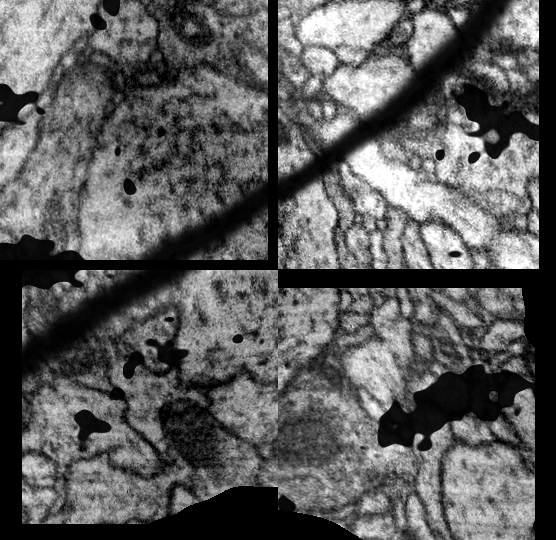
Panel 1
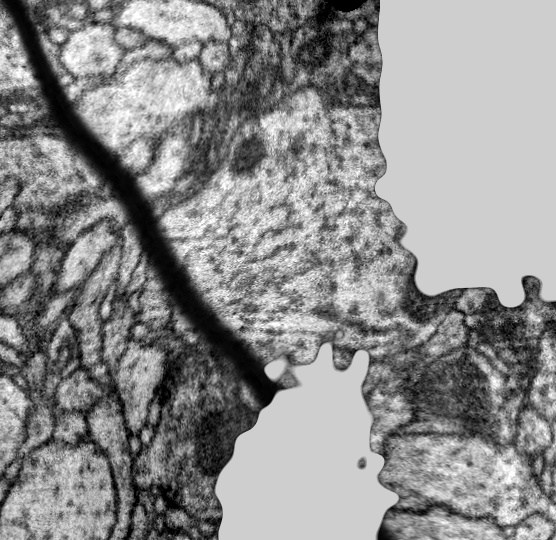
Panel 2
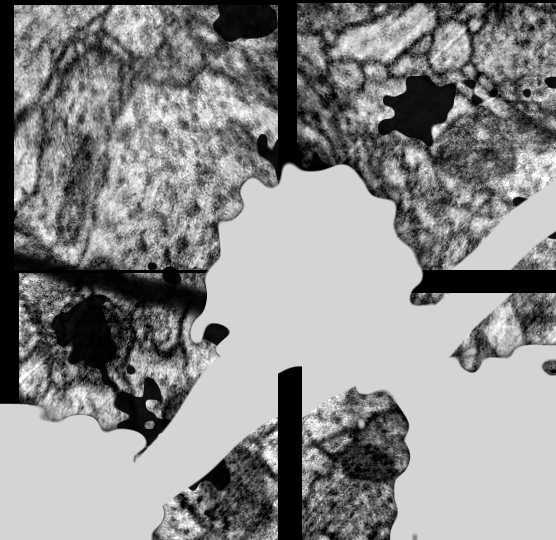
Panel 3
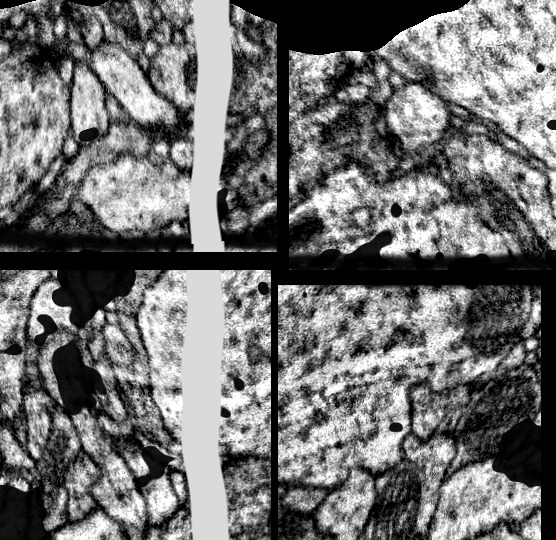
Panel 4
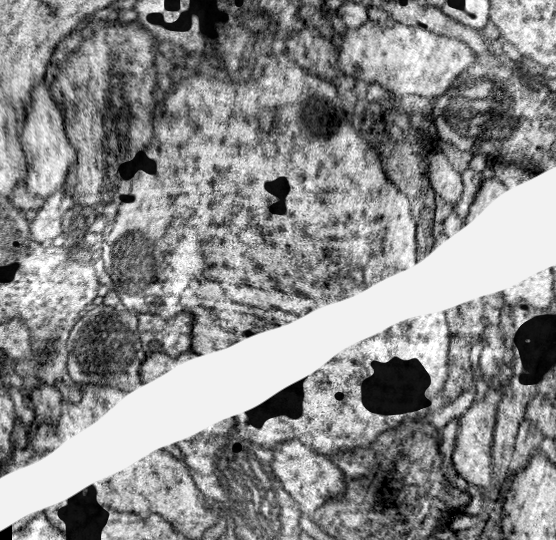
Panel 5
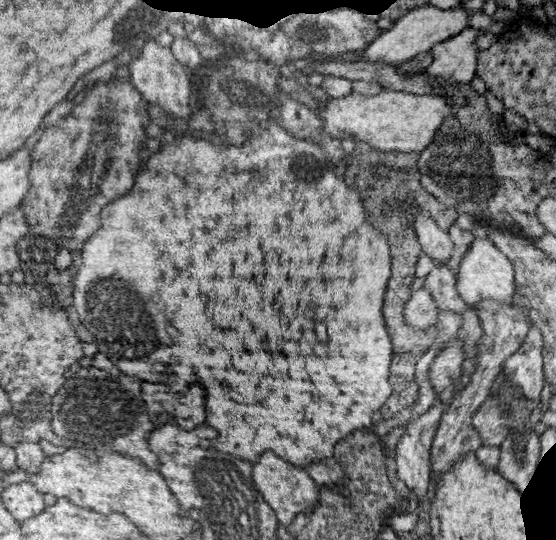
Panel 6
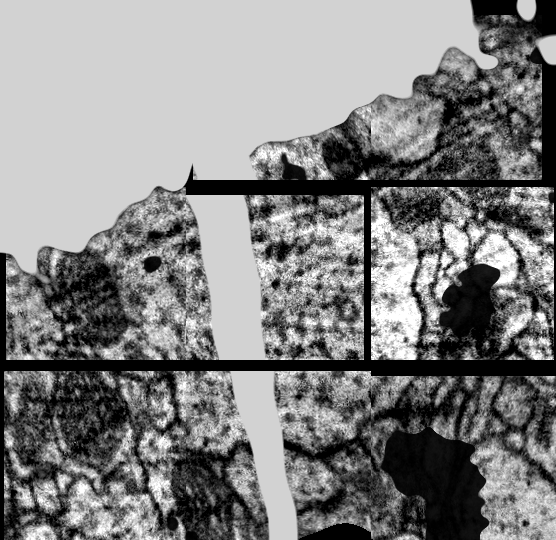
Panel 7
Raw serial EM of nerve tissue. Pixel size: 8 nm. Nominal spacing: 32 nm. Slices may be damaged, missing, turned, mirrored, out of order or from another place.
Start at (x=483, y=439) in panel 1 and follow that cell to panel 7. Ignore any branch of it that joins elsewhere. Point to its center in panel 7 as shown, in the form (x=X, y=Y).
(x=515, y=440)

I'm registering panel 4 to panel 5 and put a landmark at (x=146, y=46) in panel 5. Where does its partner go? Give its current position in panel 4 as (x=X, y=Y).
(x=448, y=148)

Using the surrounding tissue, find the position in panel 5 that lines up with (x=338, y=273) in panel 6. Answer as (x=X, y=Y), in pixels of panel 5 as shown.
(x=369, y=230)

